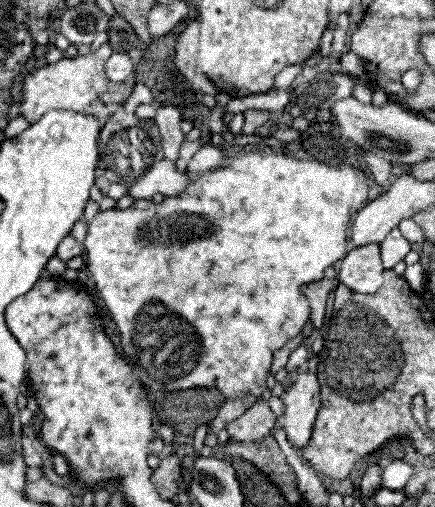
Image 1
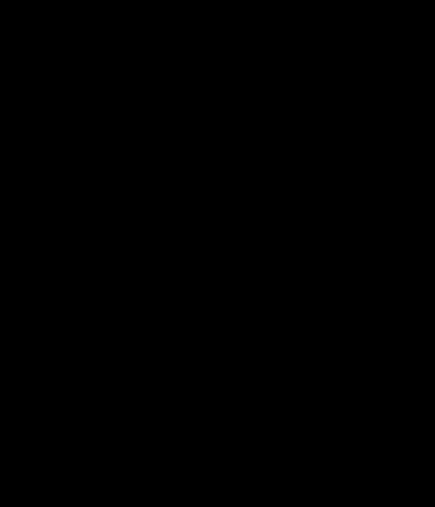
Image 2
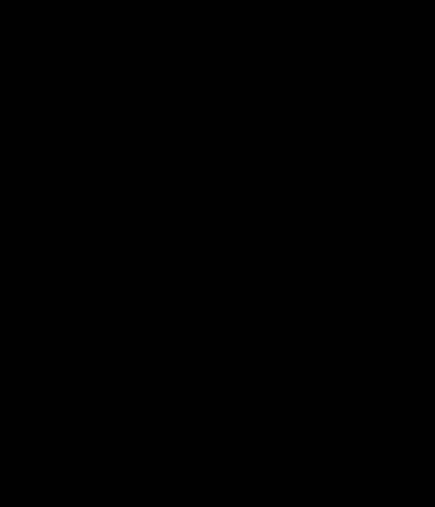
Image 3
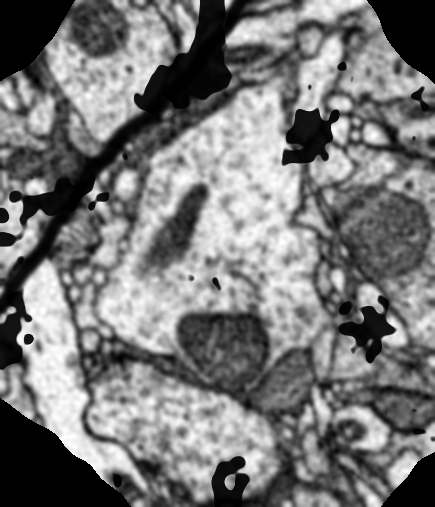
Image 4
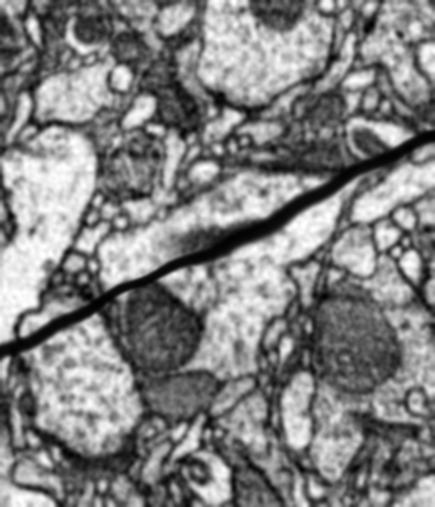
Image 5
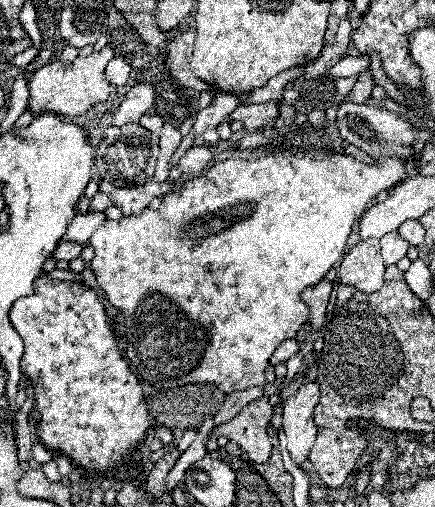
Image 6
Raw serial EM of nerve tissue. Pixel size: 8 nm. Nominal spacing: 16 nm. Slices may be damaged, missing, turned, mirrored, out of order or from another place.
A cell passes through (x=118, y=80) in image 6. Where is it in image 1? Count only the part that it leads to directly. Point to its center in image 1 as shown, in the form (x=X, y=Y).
(x=119, y=67)

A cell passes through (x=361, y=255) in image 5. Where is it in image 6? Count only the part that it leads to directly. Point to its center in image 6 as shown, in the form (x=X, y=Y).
(x=362, y=268)

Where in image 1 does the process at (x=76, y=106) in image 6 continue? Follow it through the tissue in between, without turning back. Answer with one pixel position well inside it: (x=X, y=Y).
(x=73, y=85)

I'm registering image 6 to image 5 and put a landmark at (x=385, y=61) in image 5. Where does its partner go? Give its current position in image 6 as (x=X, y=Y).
(x=379, y=50)

